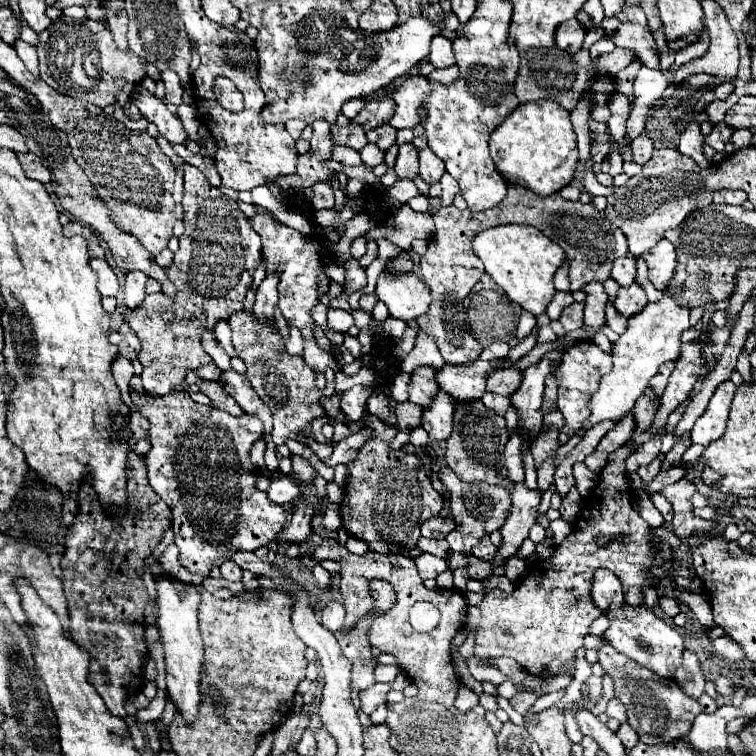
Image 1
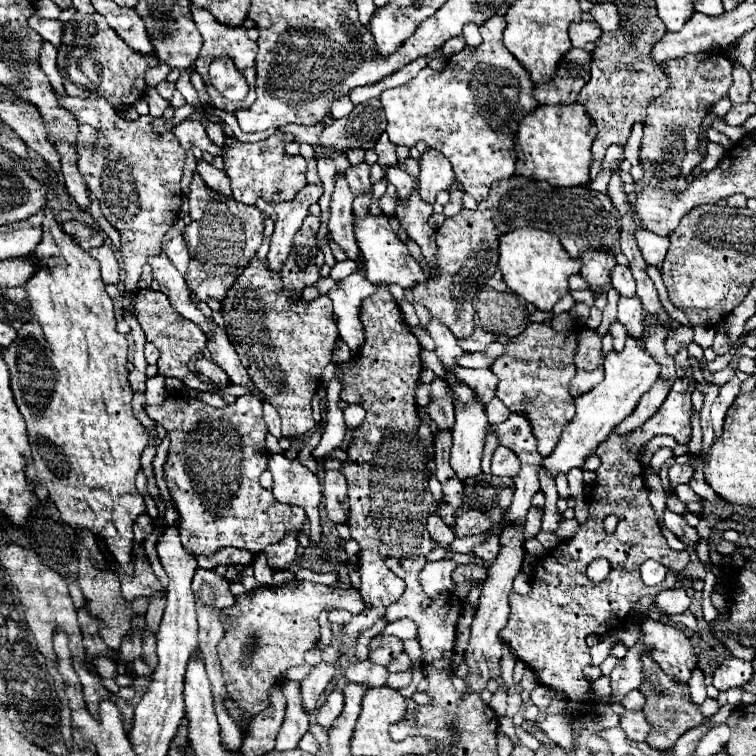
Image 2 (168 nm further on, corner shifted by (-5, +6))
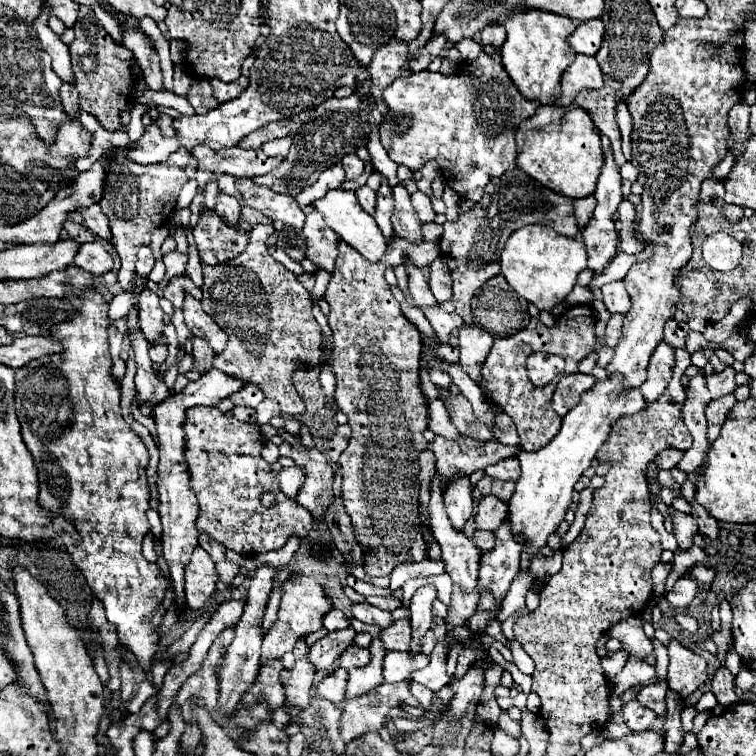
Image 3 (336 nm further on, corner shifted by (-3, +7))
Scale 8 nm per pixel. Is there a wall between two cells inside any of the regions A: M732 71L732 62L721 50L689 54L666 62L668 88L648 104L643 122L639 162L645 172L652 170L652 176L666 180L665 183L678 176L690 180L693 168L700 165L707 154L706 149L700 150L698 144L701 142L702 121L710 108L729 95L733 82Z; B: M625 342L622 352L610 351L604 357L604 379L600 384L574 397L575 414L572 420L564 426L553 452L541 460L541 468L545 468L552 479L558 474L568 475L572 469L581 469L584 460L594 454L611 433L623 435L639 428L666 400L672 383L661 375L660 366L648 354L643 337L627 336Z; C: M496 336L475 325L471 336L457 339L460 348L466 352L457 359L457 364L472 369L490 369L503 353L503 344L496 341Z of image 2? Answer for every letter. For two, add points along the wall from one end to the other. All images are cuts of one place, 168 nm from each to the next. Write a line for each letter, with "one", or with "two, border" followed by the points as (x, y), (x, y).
A: one
B: two, border (660, 375), (638, 401), (634, 410), (613, 432)
C: two, border (495, 341), (482, 351), (466, 353)

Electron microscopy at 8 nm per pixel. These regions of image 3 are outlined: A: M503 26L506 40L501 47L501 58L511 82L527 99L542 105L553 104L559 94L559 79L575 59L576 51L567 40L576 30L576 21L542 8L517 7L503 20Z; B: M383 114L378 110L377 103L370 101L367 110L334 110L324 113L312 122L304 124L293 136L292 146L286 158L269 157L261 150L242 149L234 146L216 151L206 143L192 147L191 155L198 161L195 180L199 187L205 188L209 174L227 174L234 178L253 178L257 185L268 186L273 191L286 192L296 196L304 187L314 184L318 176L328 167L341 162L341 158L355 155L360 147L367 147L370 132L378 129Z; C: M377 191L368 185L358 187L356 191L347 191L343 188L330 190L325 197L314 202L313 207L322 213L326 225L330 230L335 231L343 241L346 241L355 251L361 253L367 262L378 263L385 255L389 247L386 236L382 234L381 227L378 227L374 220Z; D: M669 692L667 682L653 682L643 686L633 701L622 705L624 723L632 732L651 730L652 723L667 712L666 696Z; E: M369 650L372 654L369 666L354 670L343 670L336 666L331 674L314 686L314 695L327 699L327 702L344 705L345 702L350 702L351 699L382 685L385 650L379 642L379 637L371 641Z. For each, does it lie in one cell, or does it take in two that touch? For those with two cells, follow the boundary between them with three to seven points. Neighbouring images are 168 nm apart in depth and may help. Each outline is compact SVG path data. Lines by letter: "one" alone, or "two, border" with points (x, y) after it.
A: one
B: two, border (285, 158), (269, 172), (256, 175), (253, 178)
C: two, border (355, 191), (354, 194), (359, 204), (372, 214)
D: two, border (634, 700), (652, 708), (659, 715)
E: two, border (347, 670), (346, 686), (342, 699), (344, 702)

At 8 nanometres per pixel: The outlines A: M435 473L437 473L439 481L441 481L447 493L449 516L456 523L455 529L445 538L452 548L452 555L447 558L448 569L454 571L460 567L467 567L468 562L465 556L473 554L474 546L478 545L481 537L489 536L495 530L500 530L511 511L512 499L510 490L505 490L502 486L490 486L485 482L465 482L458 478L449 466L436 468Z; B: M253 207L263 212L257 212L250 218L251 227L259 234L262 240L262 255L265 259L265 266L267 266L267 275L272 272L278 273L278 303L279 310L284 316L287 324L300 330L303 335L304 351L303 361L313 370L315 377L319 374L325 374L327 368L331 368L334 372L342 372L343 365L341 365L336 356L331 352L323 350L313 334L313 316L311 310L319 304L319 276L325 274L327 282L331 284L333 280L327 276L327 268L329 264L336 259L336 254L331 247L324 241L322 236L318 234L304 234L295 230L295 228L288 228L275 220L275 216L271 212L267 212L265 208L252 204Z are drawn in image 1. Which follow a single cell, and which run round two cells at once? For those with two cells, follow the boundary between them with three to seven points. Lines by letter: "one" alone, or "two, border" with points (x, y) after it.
A: one
B: one

